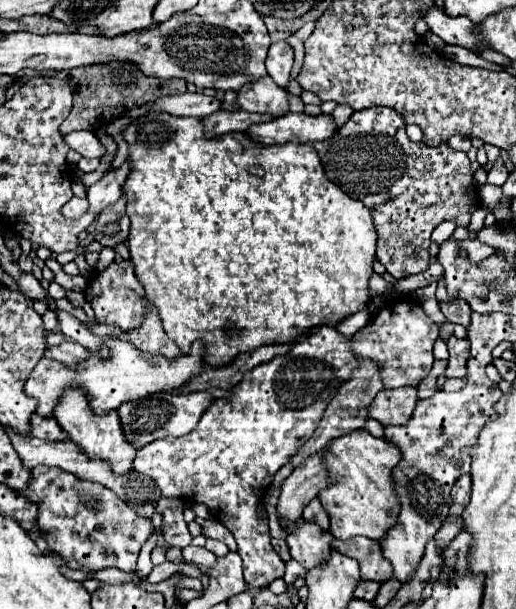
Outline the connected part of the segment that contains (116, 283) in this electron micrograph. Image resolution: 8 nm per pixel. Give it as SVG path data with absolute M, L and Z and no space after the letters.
M122 260L120 264L112 262L104 272L96 272L96 276L90 280L88 290L92 294L92 308L96 314L98 324L110 324L120 328L122 332L130 332L134 328L140 328L144 322L144 310L146 310L146 298L140 282L134 276L134 268L130 260Z

